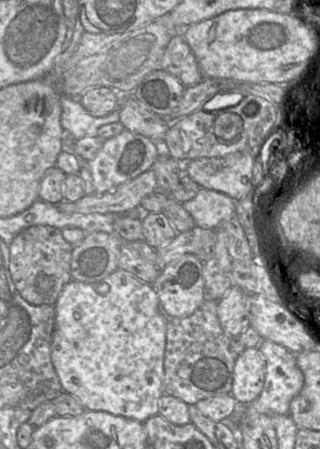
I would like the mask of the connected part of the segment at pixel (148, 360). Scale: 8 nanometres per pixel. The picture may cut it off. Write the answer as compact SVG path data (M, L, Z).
M117 268L101 281L69 281L55 307L51 362L63 391L74 396L86 410L105 411L144 423L159 412L163 393L164 356L168 317L162 311L153 285Z

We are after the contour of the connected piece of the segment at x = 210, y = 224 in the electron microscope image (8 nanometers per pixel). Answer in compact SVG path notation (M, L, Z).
M201 188L196 196L182 203L192 216L195 225L203 229L218 229L221 224L234 216L236 201L228 195Z

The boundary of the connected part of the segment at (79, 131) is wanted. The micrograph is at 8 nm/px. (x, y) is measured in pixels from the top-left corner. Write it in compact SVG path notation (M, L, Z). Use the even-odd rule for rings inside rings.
M62 94L60 101L61 126L64 131L71 134L74 140L97 136L98 129L101 126L120 121L120 106L108 116L95 117L85 110L79 98Z

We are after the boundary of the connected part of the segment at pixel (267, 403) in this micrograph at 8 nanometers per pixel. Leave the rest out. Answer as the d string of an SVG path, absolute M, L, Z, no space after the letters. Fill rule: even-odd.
M263 339L257 348L266 361L266 377L261 394L246 406L244 414L247 418L256 418L260 415L288 415L291 401L300 393L304 385L304 376L297 365L296 355L267 339Z

